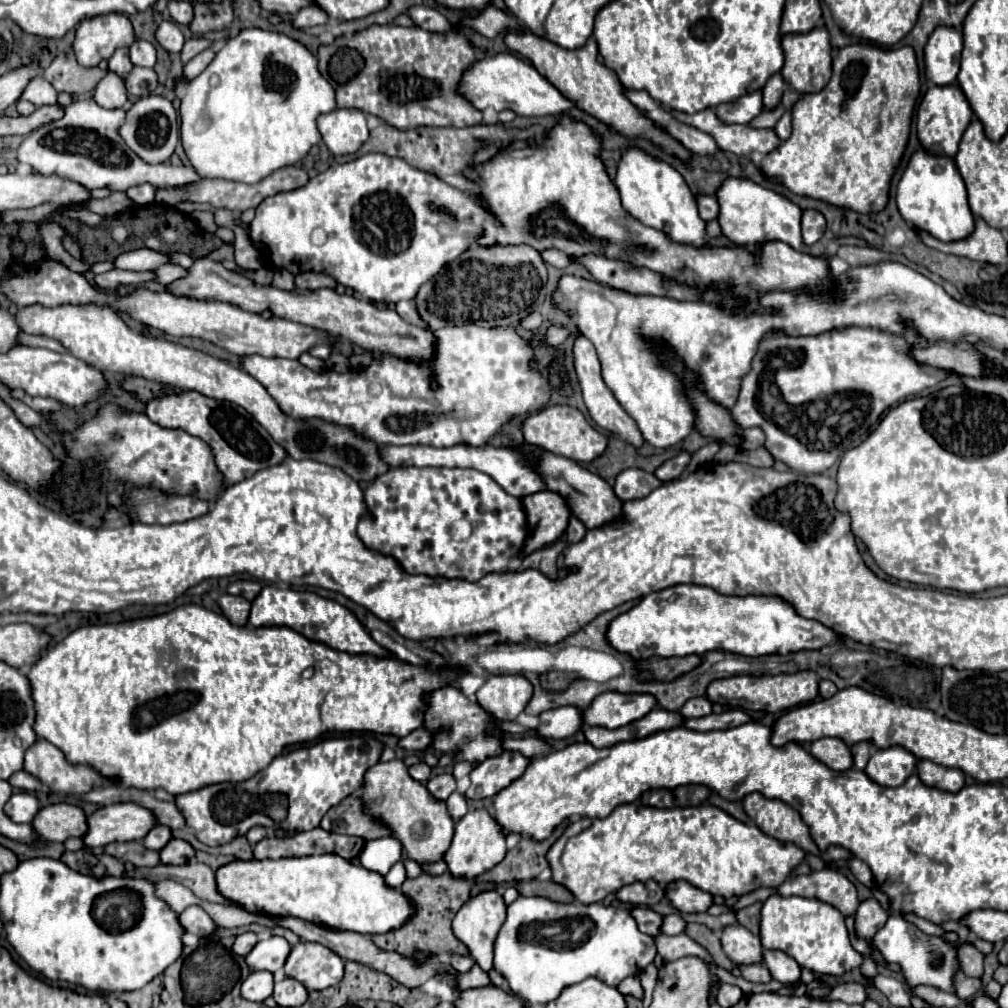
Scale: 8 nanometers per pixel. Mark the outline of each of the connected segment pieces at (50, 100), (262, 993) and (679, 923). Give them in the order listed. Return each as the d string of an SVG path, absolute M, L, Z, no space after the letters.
M38 75L38 77L30 79L30 83L28 83L26 89L22 91L20 99L30 101L30 103L34 103L36 107L42 107L42 105L54 105L56 99L58 99L58 93L54 91L54 87L52 87L46 79L42 79L42 77Z
M252 971L246 981L242 983L242 997L248 1001L256 1001L262 1003L266 997L272 995L272 973L266 971Z
M672 913L672 915L664 915L662 917L662 933L666 935L680 935L684 933L684 919L678 915L678 913Z

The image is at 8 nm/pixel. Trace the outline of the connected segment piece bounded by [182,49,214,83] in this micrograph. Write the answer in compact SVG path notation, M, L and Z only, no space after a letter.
M204 49L202 53L198 53L192 61L188 61L188 63L184 65L184 69L182 69L184 81L190 83L194 77L198 77L212 59L214 59L214 51L212 51L212 49Z

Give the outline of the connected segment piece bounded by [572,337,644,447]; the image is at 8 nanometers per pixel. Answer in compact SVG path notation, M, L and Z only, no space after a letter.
M576 337L574 339L574 345L572 345L572 355L574 355L574 371L576 371L576 379L578 379L578 385L582 389L582 397L584 397L584 403L588 407L588 413L592 417L592 421L610 431L612 435L616 435L618 439L634 445L634 447L642 447L644 443L644 437L638 429L638 425L634 423L634 419L620 407L620 403L614 399L612 391L606 387L604 379L602 379L602 371L600 371L600 361L598 361L598 355L596 355L596 349L594 345L586 339L586 337Z

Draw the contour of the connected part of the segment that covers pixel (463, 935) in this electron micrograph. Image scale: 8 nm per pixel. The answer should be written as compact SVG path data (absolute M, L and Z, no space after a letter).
M484 891L478 893L476 897L470 897L462 909L456 913L452 921L452 931L454 935L470 949L470 955L478 961L478 965L484 971L492 969L492 949L494 949L494 939L498 935L498 929L502 927L502 921L506 919L506 903L498 891Z

